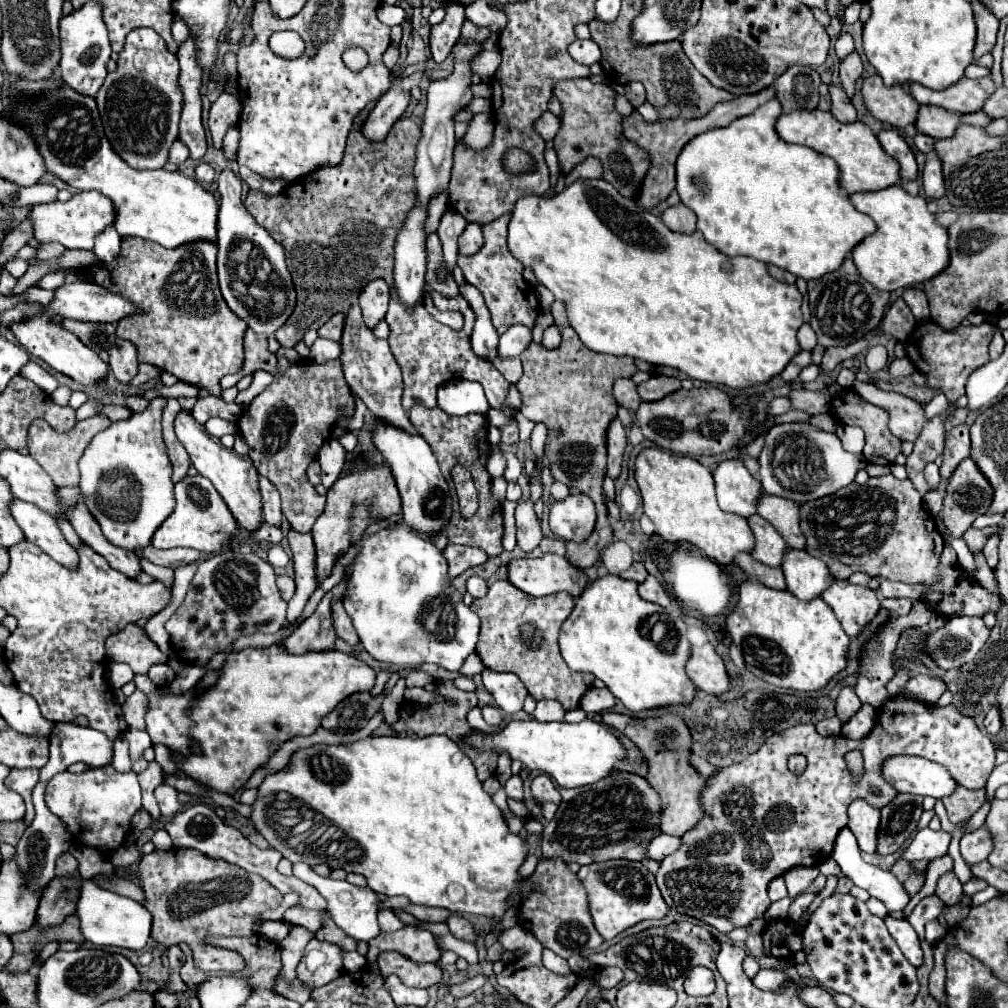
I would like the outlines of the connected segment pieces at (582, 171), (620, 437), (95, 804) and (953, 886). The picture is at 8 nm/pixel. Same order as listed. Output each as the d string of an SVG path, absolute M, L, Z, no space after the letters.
M587 159L565 177L565 185L575 183L577 179L599 179L599 177L601 177L601 163L597 159Z
M613 421L613 425L609 425L609 441L607 441L607 451L609 451L609 463L607 463L607 477L611 477L613 481L621 475L621 465L623 465L623 453L627 447L627 435L625 435L625 427L621 425L621 421Z
M113 767L89 769L79 775L63 771L47 783L45 803L49 811L65 823L74 841L101 853L111 853L119 849L129 835L131 817L141 809L141 789L137 773L133 771L119 773Z
M949 871L949 873L945 873L945 875L939 877L935 895L939 895L939 899L941 899L945 905L955 905L955 903L959 903L961 895L963 895L963 887L961 887L961 881L957 879L957 875L955 875L953 871Z

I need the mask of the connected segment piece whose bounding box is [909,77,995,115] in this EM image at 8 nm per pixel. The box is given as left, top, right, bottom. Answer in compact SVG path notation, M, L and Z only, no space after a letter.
M965 77L961 85L951 85L941 93L933 93L933 89L921 89L921 85L909 85L909 91L921 105L937 105L945 107L947 111L965 115L981 111L981 107L977 107L977 101L983 103L987 97L991 97L995 87L979 87L975 79Z

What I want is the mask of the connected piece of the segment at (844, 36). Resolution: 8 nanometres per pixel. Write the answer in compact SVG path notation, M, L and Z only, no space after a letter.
M841 33L835 41L835 53L839 59L845 59L847 55L851 55L855 51L853 47L853 37L849 33Z

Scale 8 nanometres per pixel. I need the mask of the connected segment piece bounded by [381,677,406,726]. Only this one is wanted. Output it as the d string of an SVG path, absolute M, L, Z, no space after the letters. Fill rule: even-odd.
M401 677L383 700L381 711L385 716L385 721L390 726L394 725L398 720L398 705L404 700L403 694L405 688L405 677Z

